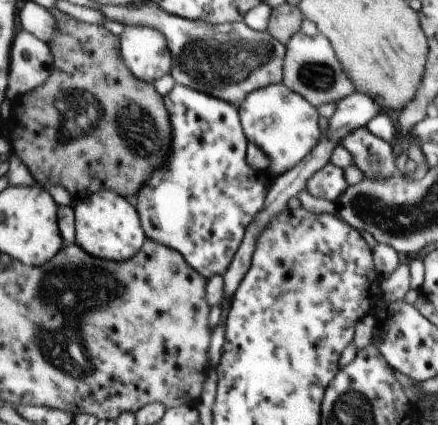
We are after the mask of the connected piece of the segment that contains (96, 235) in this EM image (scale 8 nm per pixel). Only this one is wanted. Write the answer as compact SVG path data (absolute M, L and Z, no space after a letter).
M112 190L94 192L79 201L74 209L75 244L97 258L121 262L136 256L147 240L139 217L123 196Z

